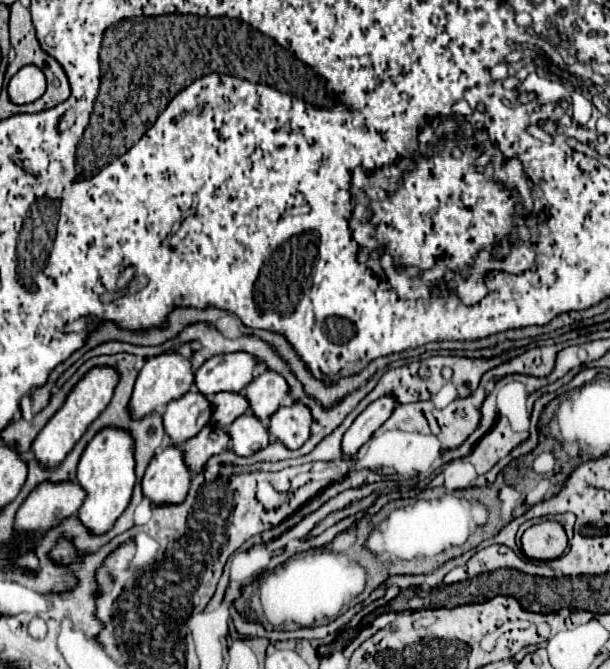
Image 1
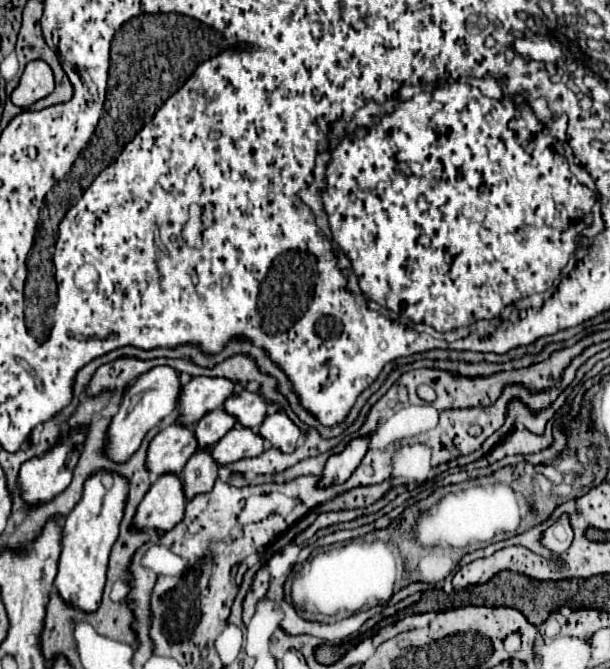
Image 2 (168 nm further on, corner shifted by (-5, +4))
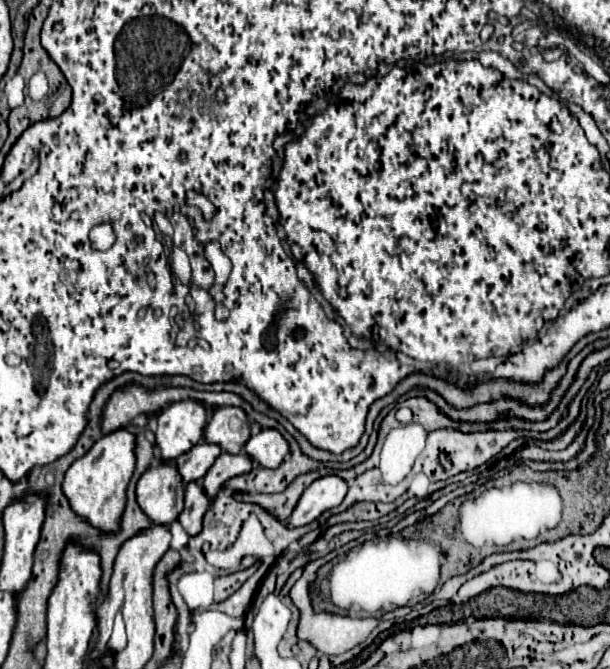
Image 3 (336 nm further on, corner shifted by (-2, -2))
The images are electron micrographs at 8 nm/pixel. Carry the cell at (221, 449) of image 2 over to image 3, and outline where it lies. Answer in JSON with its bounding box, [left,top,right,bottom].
[202,454,252,500]

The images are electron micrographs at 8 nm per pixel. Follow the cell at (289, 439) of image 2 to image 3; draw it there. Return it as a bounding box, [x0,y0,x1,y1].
[244,430,288,468]

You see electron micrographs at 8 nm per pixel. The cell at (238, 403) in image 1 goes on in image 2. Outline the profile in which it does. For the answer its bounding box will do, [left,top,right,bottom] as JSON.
[195,408,237,448]

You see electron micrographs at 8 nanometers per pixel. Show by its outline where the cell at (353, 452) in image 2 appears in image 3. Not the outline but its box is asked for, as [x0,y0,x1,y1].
[286,476,348,528]

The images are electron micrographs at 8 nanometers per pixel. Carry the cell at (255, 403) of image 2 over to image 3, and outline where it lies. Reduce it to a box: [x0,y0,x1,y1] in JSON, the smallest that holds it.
[204,408,250,454]

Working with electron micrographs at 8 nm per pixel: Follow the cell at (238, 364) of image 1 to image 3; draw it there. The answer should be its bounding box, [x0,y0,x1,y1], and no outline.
[156,402,206,462]

